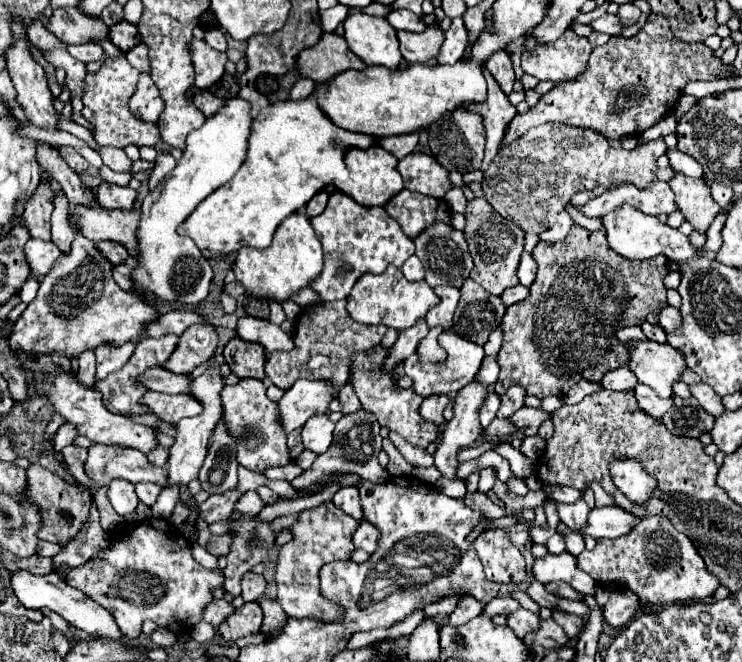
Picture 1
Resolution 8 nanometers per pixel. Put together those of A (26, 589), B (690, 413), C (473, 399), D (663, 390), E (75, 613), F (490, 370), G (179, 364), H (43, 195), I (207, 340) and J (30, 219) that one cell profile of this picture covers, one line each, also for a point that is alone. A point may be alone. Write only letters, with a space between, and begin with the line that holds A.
A E
B
C
D
F
G I
H J

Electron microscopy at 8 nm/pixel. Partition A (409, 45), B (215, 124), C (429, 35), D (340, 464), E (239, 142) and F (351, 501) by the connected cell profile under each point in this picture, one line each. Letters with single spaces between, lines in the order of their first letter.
A C
B E
D
F

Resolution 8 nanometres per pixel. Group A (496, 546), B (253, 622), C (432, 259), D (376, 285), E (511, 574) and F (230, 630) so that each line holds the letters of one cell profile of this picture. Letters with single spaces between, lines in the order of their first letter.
A E
B F
C
D

